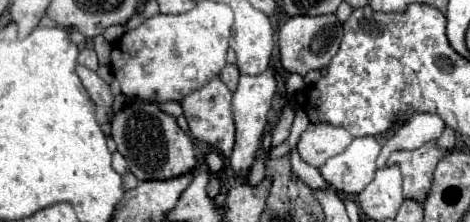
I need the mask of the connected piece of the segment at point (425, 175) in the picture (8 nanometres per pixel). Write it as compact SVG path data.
M429 141L413 151L393 151L385 165L399 165L403 175L403 197L425 205L429 189L433 185L433 171L441 157L447 157L451 149L443 149L437 141Z

